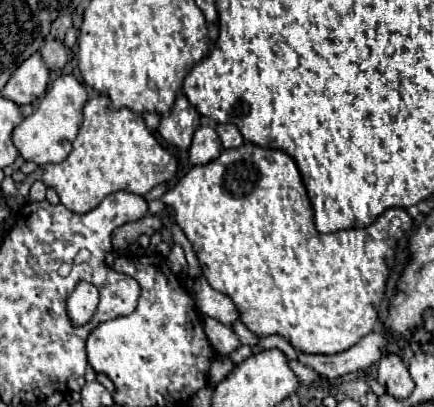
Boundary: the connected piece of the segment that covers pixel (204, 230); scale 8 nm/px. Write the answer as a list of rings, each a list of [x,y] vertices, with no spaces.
[[[255,143],[223,149],[215,161],[191,167],[161,201],[173,207],[175,221],[191,241],[203,275],[215,291],[235,301],[241,321],[257,335],[283,335],[303,353],[335,355],[375,329],[397,243],[413,225],[405,209],[387,209],[365,229],[321,235],[315,229],[313,209],[297,163],[279,149],[265,149]]]

